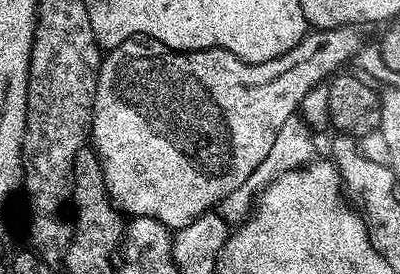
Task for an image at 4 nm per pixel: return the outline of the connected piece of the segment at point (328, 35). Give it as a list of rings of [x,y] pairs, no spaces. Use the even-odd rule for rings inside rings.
[[[343,25],[339,28],[313,29],[305,34],[297,46],[291,47],[283,55],[271,59],[269,62],[261,62],[252,65],[223,49],[203,49],[193,52],[177,52],[160,41],[148,39],[130,39],[114,45],[101,58],[99,75],[95,83],[95,99],[93,100],[93,124],[91,126],[91,148],[97,154],[105,190],[109,198],[117,206],[122,214],[130,218],[150,217],[170,231],[182,229],[189,225],[196,217],[202,217],[214,207],[220,206],[225,197],[231,195],[266,159],[267,153],[272,150],[276,136],[287,119],[291,119],[300,110],[302,99],[315,85],[322,84],[326,79],[332,78],[351,57],[355,56],[365,39],[364,28],[361,25]]]

